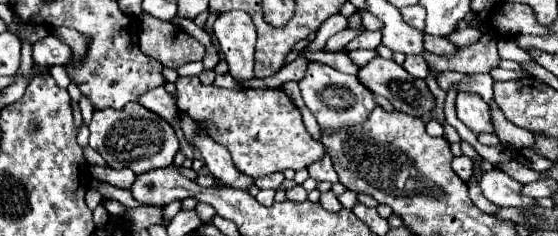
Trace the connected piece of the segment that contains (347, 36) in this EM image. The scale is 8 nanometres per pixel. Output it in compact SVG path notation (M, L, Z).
M360 26L360 28L346 28L346 30L342 30L342 32L338 32L338 34L334 34L330 40L328 40L328 44L326 44L326 48L330 50L330 52L336 52L338 48L342 48L342 46L346 46L354 36L358 36L358 34L362 34L366 28L364 26Z

